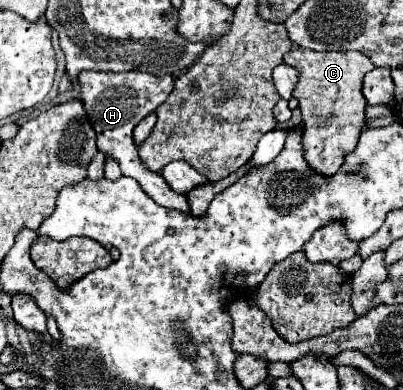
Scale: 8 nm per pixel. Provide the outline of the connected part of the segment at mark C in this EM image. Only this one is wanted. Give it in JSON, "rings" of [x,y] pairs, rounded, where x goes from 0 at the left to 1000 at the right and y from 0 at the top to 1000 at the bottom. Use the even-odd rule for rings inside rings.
{"rings":[[[727,123],[707,138],[707,164],[732,169],[742,190],[742,210],[727,231],[727,246],[742,256],[742,277],[752,287],[752,374],[757,374],[757,410],[767,426],[801,446],[826,451],[851,426],[851,400],[876,390],[891,359],[896,333],[906,328],[906,246],[896,241],[896,210],[911,185],[931,169],[926,159],[896,133],[772,133],[757,123]]]}

